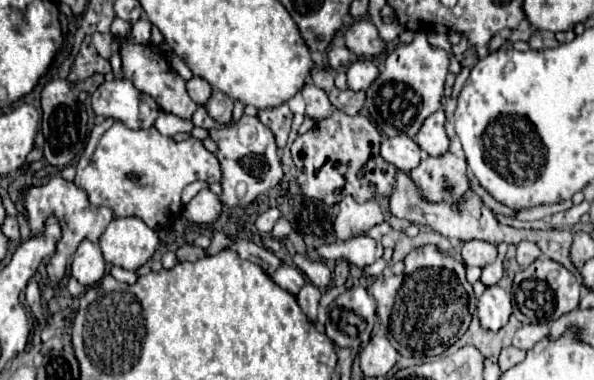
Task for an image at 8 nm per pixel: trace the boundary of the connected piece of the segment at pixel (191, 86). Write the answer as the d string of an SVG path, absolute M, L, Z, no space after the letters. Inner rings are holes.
M198 76L188 80L186 86L188 86L188 92L190 92L190 98L200 106L204 106L208 102L208 96L212 96L212 86Z

